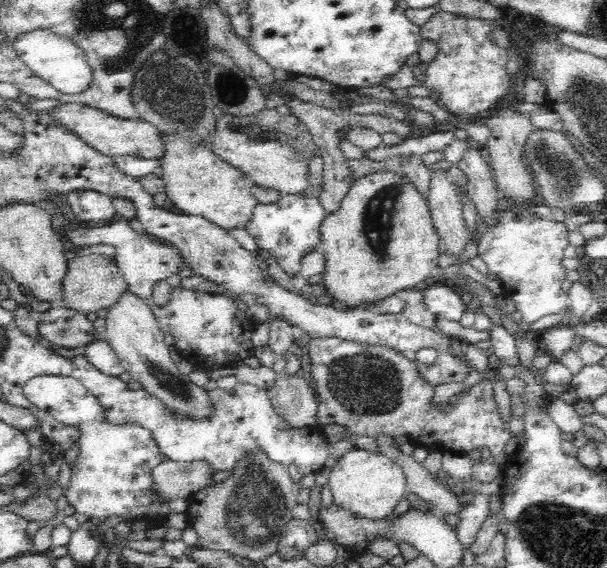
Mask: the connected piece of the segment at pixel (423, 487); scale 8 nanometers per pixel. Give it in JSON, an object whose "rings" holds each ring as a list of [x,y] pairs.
{"rings":[[[382,436],[378,439],[380,452],[394,460],[403,468],[407,476],[407,490],[433,505],[433,508],[441,515],[456,514],[464,504],[449,487],[440,484],[429,471],[417,462],[412,455],[401,452],[394,438]]]}

